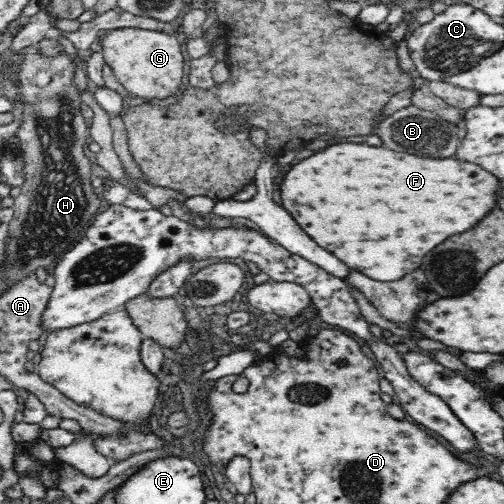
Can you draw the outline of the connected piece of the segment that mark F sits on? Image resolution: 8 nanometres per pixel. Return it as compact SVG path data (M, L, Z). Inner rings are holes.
M342 142L294 164L280 182L280 202L320 248L340 258L346 266L388 282L418 268L426 252L450 234L474 226L494 206L494 190L498 190L498 180L466 162L454 162L452 158L430 160L386 148Z

